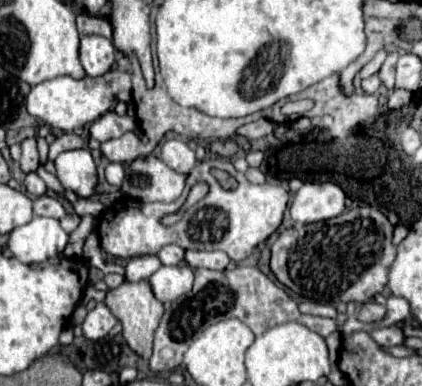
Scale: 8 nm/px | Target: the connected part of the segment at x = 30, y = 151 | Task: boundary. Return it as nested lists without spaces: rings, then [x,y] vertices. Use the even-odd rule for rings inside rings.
[[[26,138],[22,142],[22,158],[20,158],[20,168],[24,174],[36,172],[40,166],[38,150],[36,150],[36,138]]]

